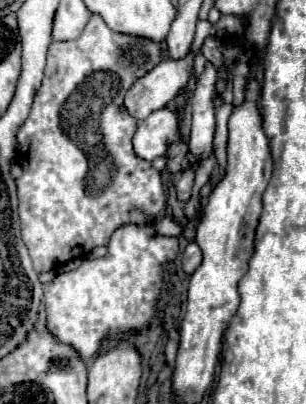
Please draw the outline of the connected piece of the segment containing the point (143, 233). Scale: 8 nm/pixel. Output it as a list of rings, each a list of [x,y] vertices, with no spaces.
[[[155,223],[147,225],[121,225],[109,245],[107,255],[99,259],[85,259],[77,269],[69,273],[57,275],[45,289],[45,313],[49,331],[63,343],[73,345],[79,355],[89,361],[101,349],[101,343],[107,339],[117,337],[125,331],[139,331],[147,327],[157,311],[157,301],[163,289],[163,271],[167,263],[171,263],[179,255],[179,241],[177,237],[163,237],[155,231]]]

